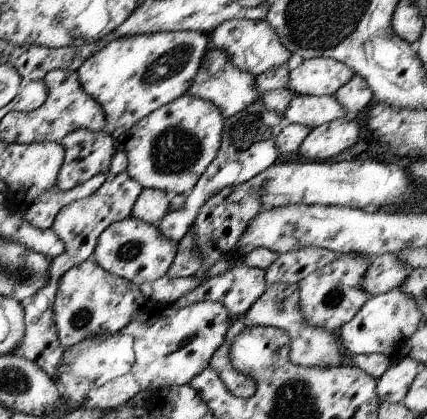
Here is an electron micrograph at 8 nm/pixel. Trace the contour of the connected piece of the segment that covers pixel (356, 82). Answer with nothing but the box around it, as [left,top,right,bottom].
[336,73,374,120]

